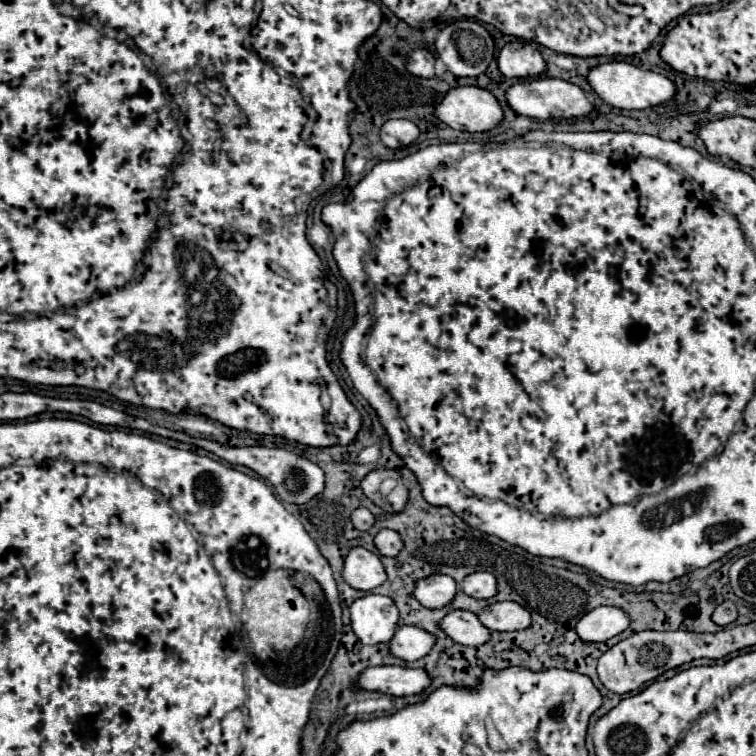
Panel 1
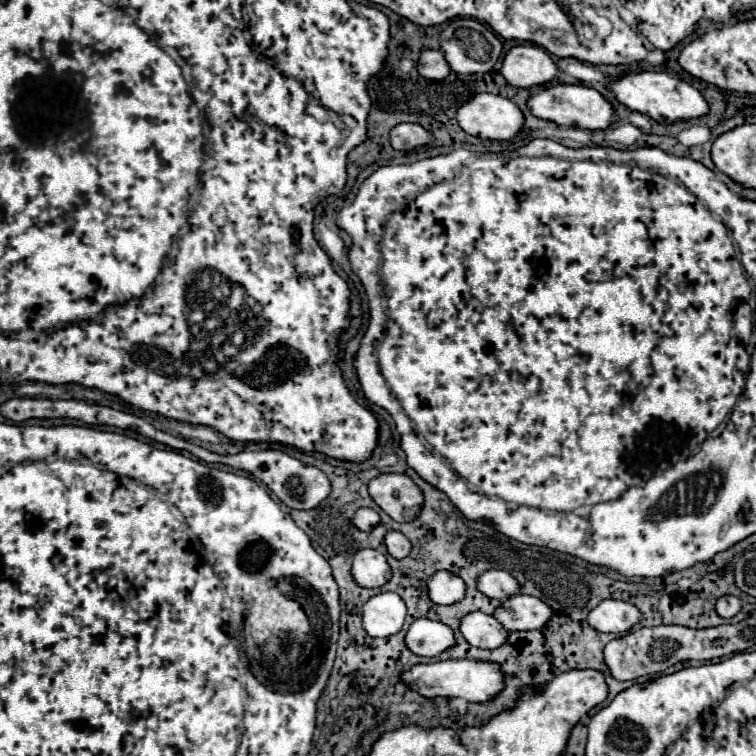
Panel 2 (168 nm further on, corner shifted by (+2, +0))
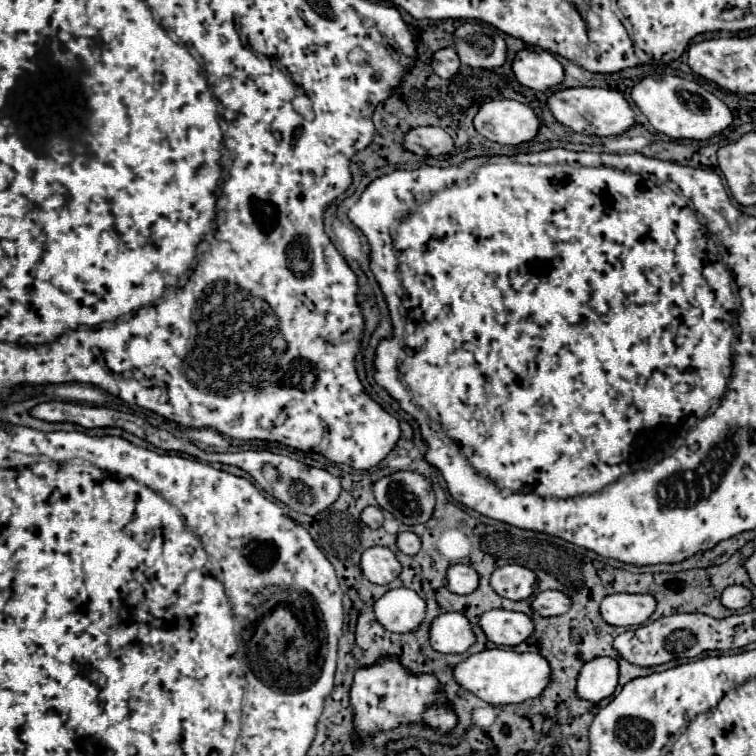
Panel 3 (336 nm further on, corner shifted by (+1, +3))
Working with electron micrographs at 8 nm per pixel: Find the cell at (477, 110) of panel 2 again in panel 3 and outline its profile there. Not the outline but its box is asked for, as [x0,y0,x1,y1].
[474,100,540,146]

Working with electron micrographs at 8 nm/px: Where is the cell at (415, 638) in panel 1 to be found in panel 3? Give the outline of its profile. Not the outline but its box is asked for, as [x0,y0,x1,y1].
[430,612,476,654]

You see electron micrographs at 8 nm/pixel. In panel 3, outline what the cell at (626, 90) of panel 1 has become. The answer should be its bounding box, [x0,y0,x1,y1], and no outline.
[632,76,734,140]

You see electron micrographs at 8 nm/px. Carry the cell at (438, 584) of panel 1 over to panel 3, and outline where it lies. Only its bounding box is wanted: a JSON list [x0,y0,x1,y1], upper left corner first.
[448,564,478,594]

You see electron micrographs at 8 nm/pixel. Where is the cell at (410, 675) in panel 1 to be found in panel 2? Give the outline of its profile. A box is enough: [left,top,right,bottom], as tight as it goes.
[405,659,503,701]

